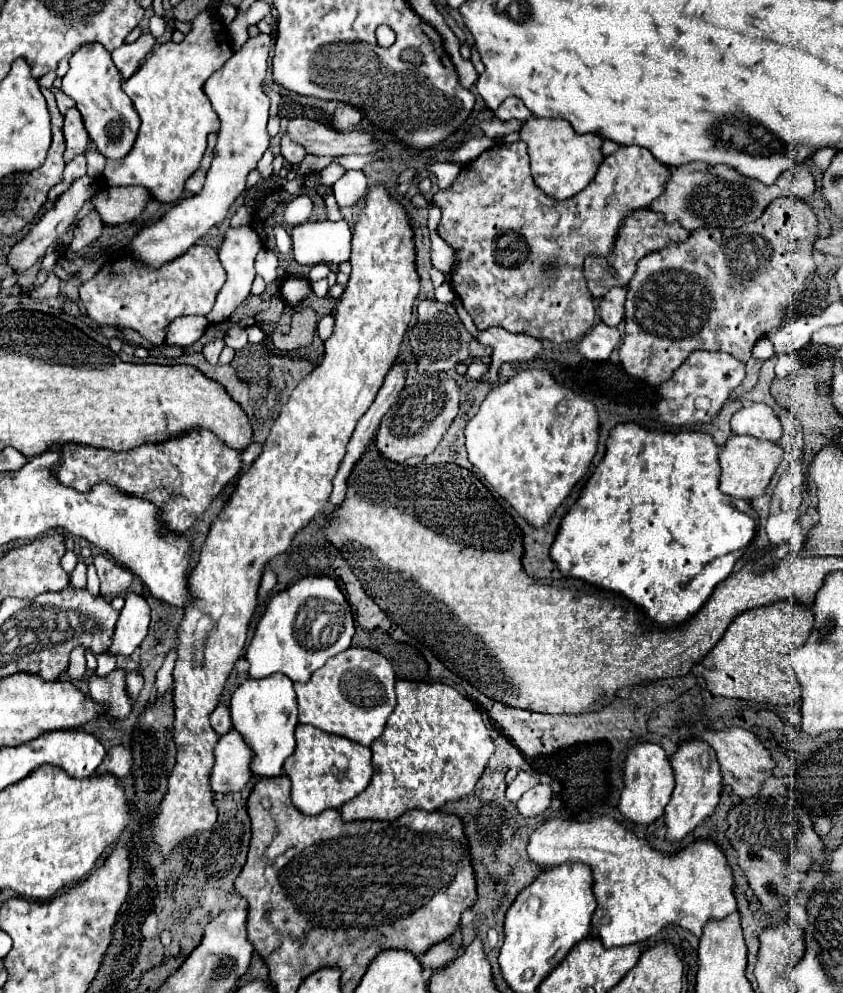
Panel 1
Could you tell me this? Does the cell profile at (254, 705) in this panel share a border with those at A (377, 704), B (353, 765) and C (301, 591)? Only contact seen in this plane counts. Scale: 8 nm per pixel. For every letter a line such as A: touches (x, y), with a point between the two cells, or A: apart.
A: touches (296, 702)
B: touches (293, 750)
C: touches (271, 674)

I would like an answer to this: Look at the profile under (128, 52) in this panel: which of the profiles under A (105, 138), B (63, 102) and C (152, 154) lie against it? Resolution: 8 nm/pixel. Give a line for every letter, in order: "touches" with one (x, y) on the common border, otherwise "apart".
A: touches (116, 67)
B: apart
C: touches (140, 65)

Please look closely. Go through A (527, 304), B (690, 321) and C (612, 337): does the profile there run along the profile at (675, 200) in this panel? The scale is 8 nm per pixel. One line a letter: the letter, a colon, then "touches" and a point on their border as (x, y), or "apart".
A: touches (663, 188)
B: touches (750, 221)
C: apart

